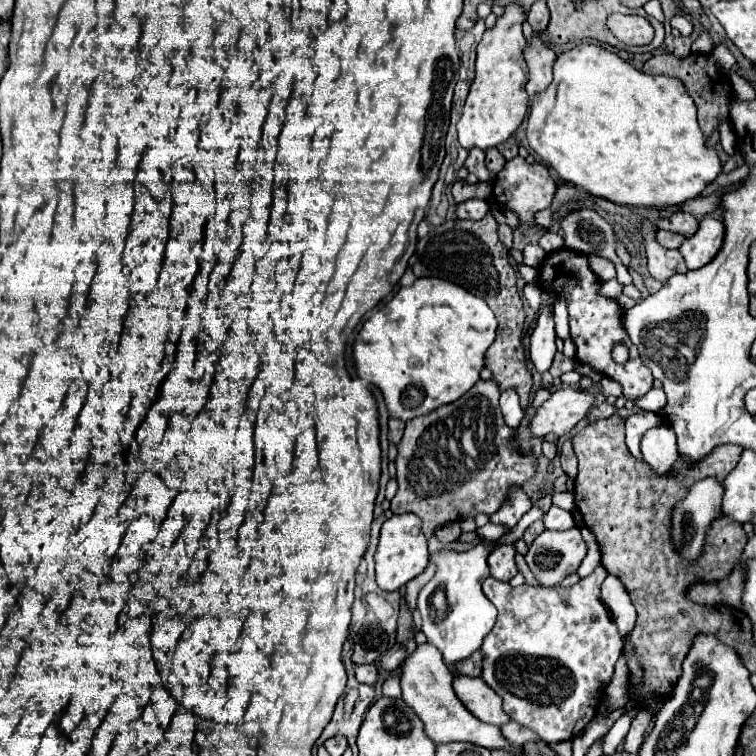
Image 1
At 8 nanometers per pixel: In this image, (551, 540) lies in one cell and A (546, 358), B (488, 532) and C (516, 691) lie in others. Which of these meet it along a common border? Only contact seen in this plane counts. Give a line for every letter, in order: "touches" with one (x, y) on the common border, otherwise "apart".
A: apart
B: apart
C: touches (549, 587)

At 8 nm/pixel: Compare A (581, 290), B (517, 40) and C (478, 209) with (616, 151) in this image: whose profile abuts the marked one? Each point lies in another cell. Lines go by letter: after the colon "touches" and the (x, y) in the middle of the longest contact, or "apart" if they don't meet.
A: apart
B: touches (529, 106)
C: apart

